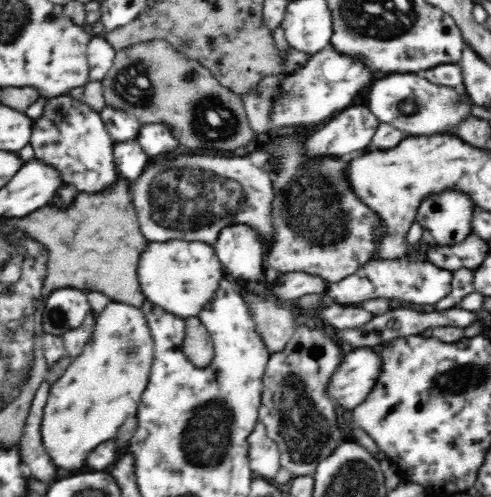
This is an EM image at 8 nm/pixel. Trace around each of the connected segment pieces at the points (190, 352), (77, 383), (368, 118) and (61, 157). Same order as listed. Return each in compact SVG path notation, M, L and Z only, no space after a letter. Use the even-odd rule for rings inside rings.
M188 319L188 339L183 346L188 360L198 368L208 366L215 355L213 340L207 328L198 319Z
M110 301L106 310L97 316L94 332L82 352L73 358L62 376L51 384L42 412L40 431L44 453L61 475L84 472L90 452L98 445L115 439L122 423L132 412L137 412L142 393L148 384L155 353L154 339L146 320L141 308L121 301Z
M352 106L340 111L314 136L306 138L306 156L336 156L342 158L350 152L366 148L376 130L377 116L366 106Z
M68 94L53 97L47 101L41 116L33 121L29 143L32 145L36 160L52 166L60 174L65 185L73 185L79 192L98 194L104 190L112 190L120 180L113 154L115 142L106 130L100 113Z

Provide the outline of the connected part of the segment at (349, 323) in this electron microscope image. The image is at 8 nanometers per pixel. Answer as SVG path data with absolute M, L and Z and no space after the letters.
M332 304L320 310L320 320L324 327L338 328L356 328L366 324L373 314L370 311L364 310L362 307L346 306L342 304Z

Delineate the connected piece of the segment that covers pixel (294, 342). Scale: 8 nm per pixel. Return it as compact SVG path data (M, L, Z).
M295 327L294 334L278 352L269 353L264 376L262 378L263 390L258 418L265 424L269 438L279 446L281 466L286 468L293 477L308 476L315 473L315 468L325 458L342 444L342 430L338 428L337 406L333 395L328 396L328 384L333 380L337 368L344 359L345 349L334 342L332 337L323 334L322 328Z

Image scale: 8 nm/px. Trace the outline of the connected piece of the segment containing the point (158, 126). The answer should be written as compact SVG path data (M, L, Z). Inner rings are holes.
M164 123L143 124L137 141L149 158L172 155L180 148L180 141L174 138L172 130Z

